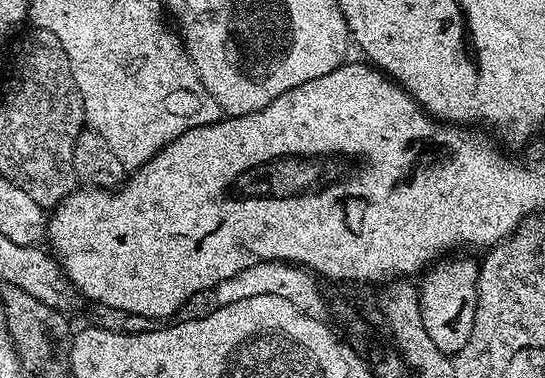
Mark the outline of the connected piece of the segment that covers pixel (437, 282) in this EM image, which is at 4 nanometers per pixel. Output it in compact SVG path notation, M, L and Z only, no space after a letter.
M476 259L448 260L434 263L424 273L425 281L419 284L419 295L423 326L427 326L427 334L431 334L431 339L435 341L435 346L439 346L439 350L455 354L460 348L467 346L467 338L471 338L477 305L479 264Z

